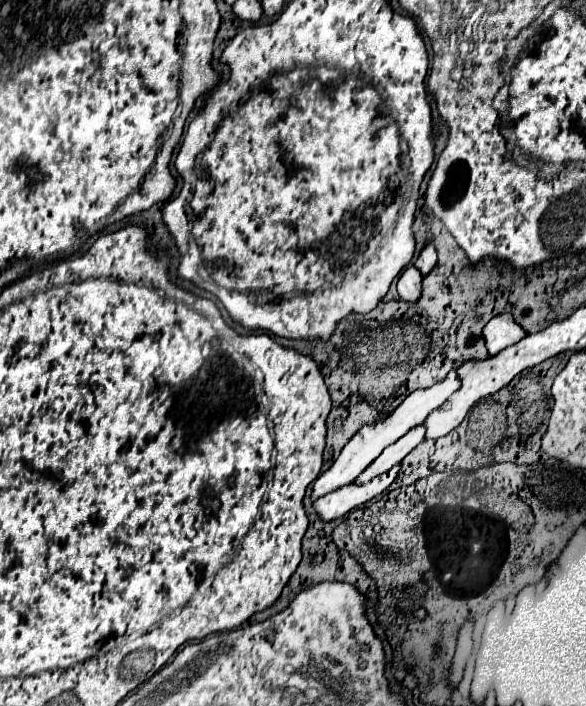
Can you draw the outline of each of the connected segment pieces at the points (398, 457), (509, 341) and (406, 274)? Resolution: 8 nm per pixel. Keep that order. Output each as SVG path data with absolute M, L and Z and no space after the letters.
M414 427L412 431L408 431L402 439L398 439L396 443L392 443L390 447L386 447L382 451L382 455L366 469L362 471L362 475L358 475L358 483L368 483L374 475L380 475L380 473L386 473L390 467L394 467L396 463L400 463L418 443L424 441L424 427Z
M502 313L502 315L496 315L494 319L490 319L490 323L486 323L482 333L484 333L490 355L500 353L508 345L514 345L516 341L524 339L524 335L526 335L526 331L522 327L518 327L518 323L514 323L514 317L508 313Z
M408 267L402 271L398 279L398 295L406 303L416 303L422 293L422 275L416 267Z

